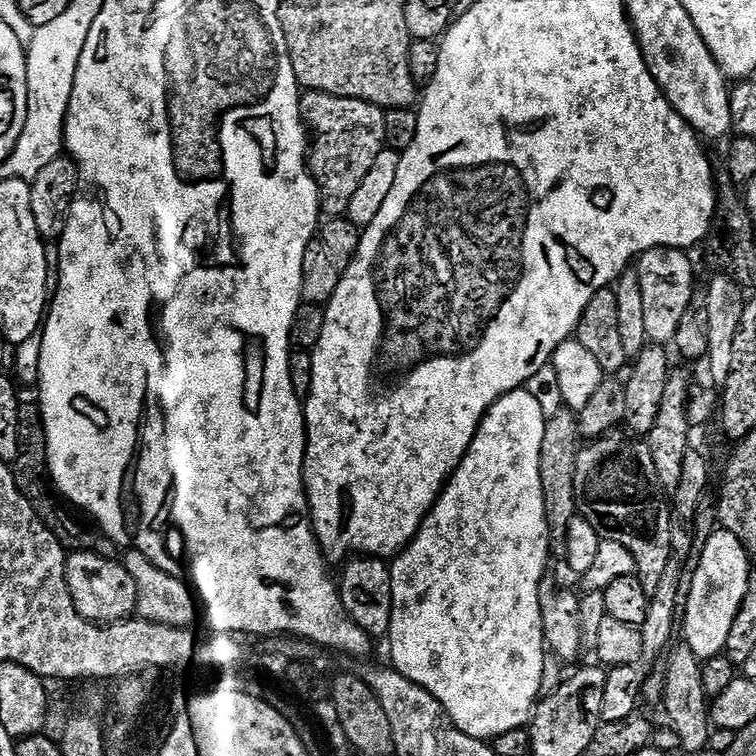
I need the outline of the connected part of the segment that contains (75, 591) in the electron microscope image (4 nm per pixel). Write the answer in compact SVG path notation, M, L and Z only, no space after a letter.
M74 552L64 561L64 582L76 613L83 620L98 624L115 624L117 620L129 619L136 607L136 587L130 574L119 559L107 560L99 552Z

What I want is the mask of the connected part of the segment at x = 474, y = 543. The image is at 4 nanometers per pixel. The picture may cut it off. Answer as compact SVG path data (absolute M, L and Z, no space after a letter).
M517 390L514 392L507 392L506 395L501 396L499 400L493 404L492 409L489 410L484 416L484 420L480 424L480 429L476 432L476 437L472 440L472 445L468 448L468 453L464 455L464 461L456 467L455 472L452 474L452 479L444 486L443 492L440 493L436 499L436 505L432 507L432 511L424 517L423 524L420 525L419 532L413 538L411 544L399 553L391 561L390 567L392 569L392 625L386 637L386 643L392 647L392 660L391 663L395 665L399 671L404 673L404 676L410 678L418 686L425 688L430 694L434 694L434 698L438 698L438 702L446 710L446 714L458 726L458 730L462 730L462 734L470 734L470 738L478 738L485 742L491 742L496 737L506 734L506 730L518 730L525 727L531 721L538 701L541 699L542 691L540 687L544 684L544 652L546 656L546 645L544 642L544 622L542 620L542 610L540 609L540 594L542 585L545 583L544 571L548 568L548 551L551 550L553 541L550 539L550 527L548 520L548 506L544 499L544 482L540 463L542 462L542 444L544 442L544 435L548 429L548 420L544 416L544 408L540 405L540 400L534 393L528 392L529 390Z

